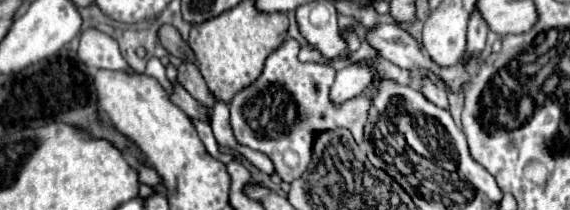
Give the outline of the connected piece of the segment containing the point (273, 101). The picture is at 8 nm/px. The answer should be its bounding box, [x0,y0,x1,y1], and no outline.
[229,38,371,182]

